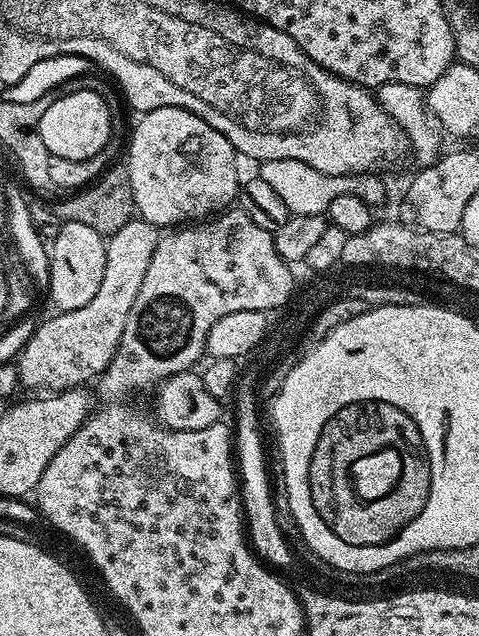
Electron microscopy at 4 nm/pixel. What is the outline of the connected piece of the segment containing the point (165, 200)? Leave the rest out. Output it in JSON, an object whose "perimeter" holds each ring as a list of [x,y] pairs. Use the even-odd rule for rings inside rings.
{"perimeter":[[[157,108],[145,113],[142,120],[129,133],[130,162],[128,169],[131,194],[137,215],[159,230],[170,230],[187,222],[202,222],[215,214],[221,214],[238,199],[240,175],[234,165],[236,153],[232,142],[220,134],[208,122],[183,108]]]}

